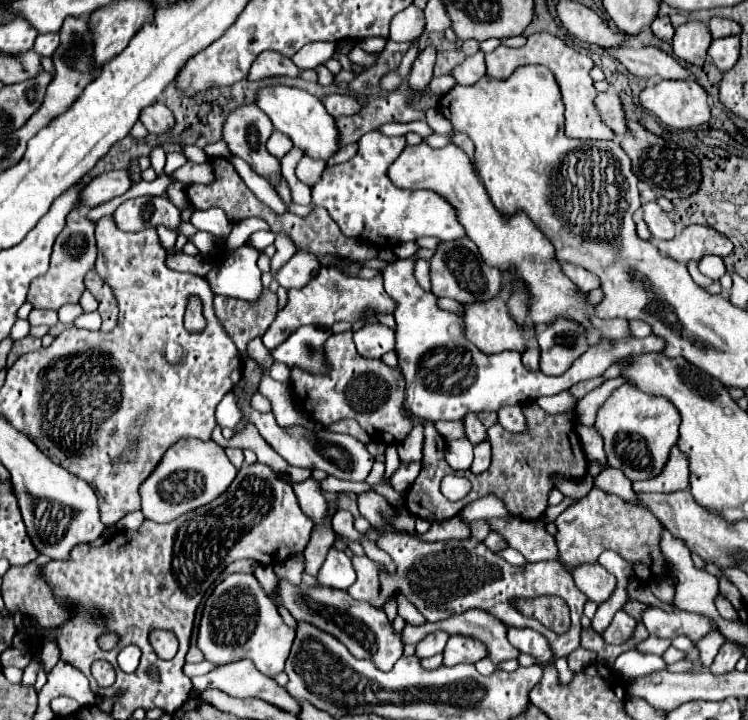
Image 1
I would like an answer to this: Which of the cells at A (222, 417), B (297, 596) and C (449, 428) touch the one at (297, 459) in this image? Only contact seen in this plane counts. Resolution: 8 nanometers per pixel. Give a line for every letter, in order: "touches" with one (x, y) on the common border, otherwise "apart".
A: touches (237, 407)
B: apart
C: apart

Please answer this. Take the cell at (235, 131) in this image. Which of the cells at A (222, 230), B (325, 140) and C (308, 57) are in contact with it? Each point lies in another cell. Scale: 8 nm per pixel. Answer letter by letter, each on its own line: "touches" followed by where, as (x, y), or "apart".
A: apart
B: touches (265, 114)
C: apart

